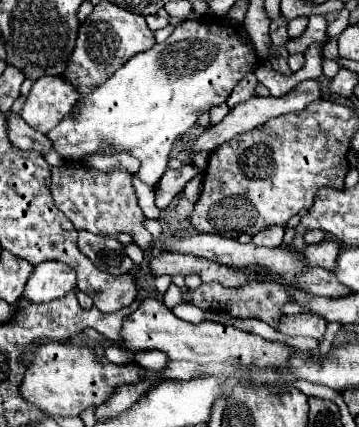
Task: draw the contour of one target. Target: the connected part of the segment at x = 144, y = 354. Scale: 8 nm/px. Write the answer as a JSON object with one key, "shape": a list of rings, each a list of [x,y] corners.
{"shape":[[[157,350],[142,351],[135,354],[134,361],[146,369],[161,372],[166,367],[168,357],[165,353]]]}

